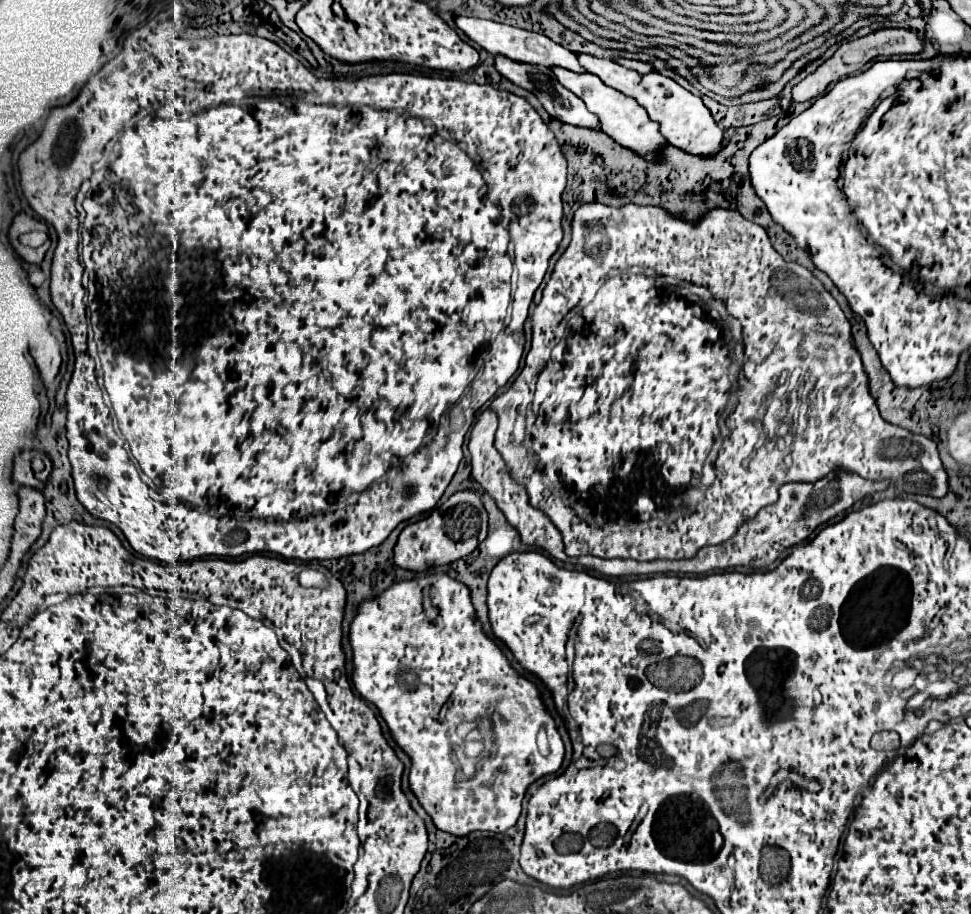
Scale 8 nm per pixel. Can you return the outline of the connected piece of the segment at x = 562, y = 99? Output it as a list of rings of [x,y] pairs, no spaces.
[[[500,54],[494,56],[494,68],[496,68],[506,80],[510,80],[512,84],[516,84],[516,86],[526,88],[528,92],[532,92],[532,94],[542,102],[542,106],[546,108],[546,112],[548,112],[552,118],[558,118],[558,120],[562,120],[562,122],[566,122],[566,124],[574,124],[574,126],[600,128],[598,118],[588,112],[586,104],[584,104],[576,94],[572,94],[570,90],[566,90],[566,88],[556,80],[556,76],[552,74],[550,68],[542,68],[542,66],[536,66],[536,64],[518,64],[516,60],[504,58],[504,56],[500,56]]]

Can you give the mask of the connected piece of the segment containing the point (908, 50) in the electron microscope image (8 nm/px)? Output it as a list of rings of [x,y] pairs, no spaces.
[[[880,28],[880,30],[874,30],[872,34],[868,36],[862,36],[858,40],[848,40],[844,44],[840,44],[840,48],[834,52],[832,58],[828,58],[824,64],[820,64],[812,74],[808,74],[802,82],[798,82],[794,88],[792,88],[792,98],[796,102],[806,102],[810,98],[816,98],[820,96],[826,86],[830,82],[836,82],[838,78],[846,78],[850,74],[856,74],[864,68],[864,64],[868,64],[870,60],[874,60],[876,56],[900,56],[900,54],[918,54],[918,50],[922,48],[922,42],[916,34],[908,32],[906,28]]]

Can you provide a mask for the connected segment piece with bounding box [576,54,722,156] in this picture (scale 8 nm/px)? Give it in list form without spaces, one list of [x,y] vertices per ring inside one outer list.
[[[576,54],[576,56],[578,56],[578,62],[582,64],[582,68],[596,74],[610,88],[616,88],[616,90],[624,92],[626,96],[632,96],[648,112],[648,116],[654,122],[660,124],[662,136],[672,146],[682,148],[682,150],[686,150],[690,154],[696,154],[696,156],[712,156],[720,150],[722,130],[716,126],[710,110],[704,106],[700,96],[690,94],[678,82],[674,82],[672,78],[662,76],[658,72],[640,76],[638,72],[622,68],[612,60],[600,60],[600,58],[594,58],[594,56],[588,56],[588,54]]]

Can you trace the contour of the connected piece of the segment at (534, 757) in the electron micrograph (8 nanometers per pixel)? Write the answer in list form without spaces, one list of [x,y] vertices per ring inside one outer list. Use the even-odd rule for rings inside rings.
[[[436,574],[436,576],[424,576],[424,578],[418,578],[418,580],[410,580],[410,582],[398,582],[398,584],[394,584],[394,586],[392,586],[392,588],[388,588],[388,590],[386,590],[386,592],[382,592],[382,594],[380,594],[380,596],[378,596],[378,598],[374,598],[374,600],[366,600],[366,602],[362,602],[362,604],[360,604],[360,610],[358,610],[358,616],[356,616],[356,618],[354,618],[354,622],[352,622],[352,626],[350,626],[350,644],[352,644],[352,652],[354,652],[354,674],[352,674],[352,680],[354,680],[354,686],[356,686],[356,690],[358,690],[358,692],[360,692],[360,694],[362,694],[362,698],[366,698],[366,700],[370,700],[370,702],[374,702],[374,704],[376,704],[376,706],[378,706],[378,708],[380,708],[380,712],[382,712],[382,716],[384,716],[384,720],[386,720],[386,724],[388,724],[388,728],[390,728],[390,732],[392,732],[392,736],[394,736],[394,738],[396,738],[396,742],[398,742],[398,746],[400,746],[400,748],[402,748],[402,750],[406,750],[406,754],[408,754],[408,756],[410,756],[410,758],[412,758],[412,770],[410,770],[410,788],[412,788],[412,792],[414,792],[414,794],[416,794],[416,798],[418,798],[418,800],[420,800],[420,804],[422,804],[422,806],[424,806],[424,810],[426,810],[426,812],[428,812],[428,814],[430,814],[430,816],[432,816],[432,818],[434,818],[434,824],[436,824],[436,828],[440,828],[440,830],[444,830],[444,832],[450,832],[450,834],[456,834],[456,836],[466,836],[466,834],[470,834],[470,832],[476,832],[476,830],[486,830],[486,832],[506,832],[506,830],[508,830],[508,828],[512,828],[512,826],[514,826],[514,824],[516,824],[516,820],[518,820],[518,816],[520,816],[520,810],[522,810],[522,798],[524,798],[524,794],[526,794],[526,788],[528,788],[528,786],[530,786],[530,784],[532,784],[532,782],[534,782],[534,780],[538,780],[538,778],[542,778],[542,776],[546,776],[546,774],[552,774],[552,772],[556,772],[556,770],[558,770],[558,768],[560,768],[560,764],[562,764],[562,758],[564,758],[564,744],[562,744],[562,738],[560,738],[560,734],[558,734],[558,730],[556,730],[556,724],[554,724],[554,718],[552,718],[552,716],[550,716],[550,714],[548,714],[548,712],[546,712],[546,708],[544,708],[544,704],[542,704],[542,700],[540,700],[540,698],[538,698],[538,688],[536,688],[536,686],[534,686],[534,684],[532,684],[532,682],[530,682],[530,680],[526,680],[526,678],[522,678],[522,676],[518,676],[518,674],[516,674],[516,672],[512,672],[512,666],[511,666],[511,665],[510,665],[510,664],[509,664],[509,662],[508,662],[508,660],[507,660],[507,658],[506,658],[506,657],[505,657],[505,655],[504,655],[504,654],[502,654],[502,650],[500,650],[500,648],[498,648],[498,644],[496,644],[496,642],[494,642],[494,640],[490,640],[490,638],[486,638],[486,636],[484,636],[484,632],[482,632],[482,628],[480,628],[480,626],[478,626],[478,624],[476,624],[476,614],[474,614],[474,608],[472,608],[472,602],[470,602],[470,590],[468,590],[468,588],[466,588],[466,586],[464,586],[464,584],[462,584],[462,582],[456,582],[456,580],[452,580],[452,578],[450,578],[450,576],[448,576],[448,574]],[[426,590],[430,590],[430,592],[432,592],[432,604],[434,604],[434,606],[436,606],[436,608],[438,608],[438,614],[436,614],[436,616],[430,616],[430,614],[428,614],[428,610],[426,610],[426,608],[424,608],[424,606],[422,606],[422,604],[424,604],[424,602],[422,602],[422,594],[424,594],[424,592],[426,592]],[[406,672],[414,672],[414,674],[416,674],[416,682],[414,682],[414,684],[412,684],[412,688],[410,688],[410,686],[406,686],[406,684],[404,684],[404,674],[406,674]],[[438,708],[462,708],[462,709],[460,709],[460,710],[461,710],[461,712],[462,712],[462,713],[464,713],[464,714],[462,714],[462,716],[463,716],[463,715],[464,715],[464,720],[462,720],[462,721],[460,721],[460,722],[459,722],[459,723],[458,723],[458,725],[459,725],[459,724],[460,724],[460,723],[461,723],[461,722],[463,722],[463,721],[470,721],[470,722],[472,722],[472,721],[475,721],[475,720],[476,720],[476,719],[477,719],[477,717],[481,717],[481,718],[482,718],[482,719],[483,719],[483,710],[488,710],[488,712],[494,712],[494,710],[495,710],[495,712],[494,712],[494,714],[499,714],[499,715],[500,715],[500,716],[499,716],[499,717],[500,717],[500,718],[498,718],[498,716],[496,716],[496,720],[494,720],[494,727],[493,727],[493,736],[494,736],[494,745],[493,745],[493,752],[492,752],[492,754],[490,754],[490,757],[489,757],[489,758],[487,758],[487,759],[485,759],[485,760],[482,760],[482,762],[480,762],[480,764],[476,764],[476,766],[474,766],[474,764],[473,764],[473,760],[472,760],[472,759],[469,759],[469,758],[468,758],[468,756],[466,756],[466,754],[464,754],[464,745],[465,745],[465,742],[467,742],[467,741],[475,741],[475,740],[477,740],[477,739],[481,739],[481,738],[482,738],[482,737],[483,737],[483,730],[482,730],[482,729],[481,729],[481,730],[480,730],[480,728],[475,728],[475,729],[473,729],[473,730],[472,730],[472,731],[470,731],[470,732],[469,732],[469,734],[468,734],[468,735],[467,735],[467,736],[466,736],[466,737],[465,737],[465,738],[464,738],[464,739],[457,739],[457,734],[456,734],[456,729],[450,729],[450,728],[446,728],[446,720],[438,720]],[[540,730],[544,730],[544,732],[546,732],[546,736],[548,736],[548,744],[550,744],[550,754],[548,754],[548,756],[542,756],[542,754],[540,754],[540,752],[538,752],[538,746],[536,746],[536,736],[538,736],[538,732],[540,732]]]

